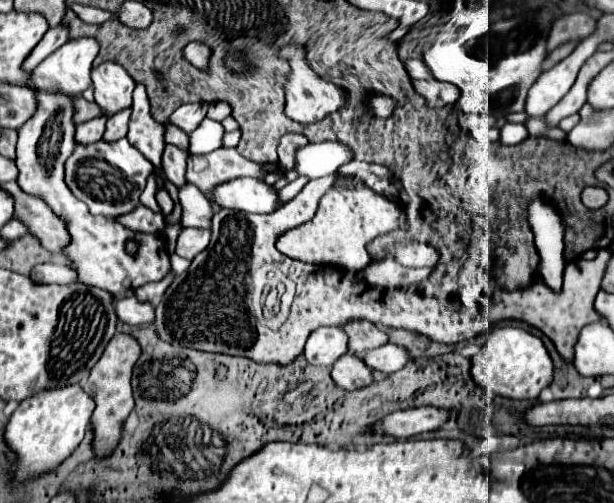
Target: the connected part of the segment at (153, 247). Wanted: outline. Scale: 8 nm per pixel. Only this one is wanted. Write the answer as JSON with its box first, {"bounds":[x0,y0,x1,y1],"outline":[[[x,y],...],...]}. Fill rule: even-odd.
{"bounds":[17,88,169,294],"outline":[[[33,88],[37,98],[37,110],[35,114],[17,130],[19,142],[17,142],[17,168],[19,168],[19,186],[45,200],[55,214],[59,214],[71,234],[71,246],[65,250],[67,256],[73,260],[75,270],[79,274],[79,282],[87,286],[99,286],[103,290],[109,290],[111,294],[123,290],[123,288],[139,288],[151,280],[161,280],[169,272],[169,254],[163,246],[163,236],[159,234],[137,234],[115,220],[93,216],[89,214],[87,206],[77,200],[71,190],[67,188],[63,180],[63,162],[67,160],[67,154],[75,148],[75,98],[61,94],[57,90],[41,90]],[[135,238],[141,242],[139,252],[135,256],[125,252],[125,240]]]}

